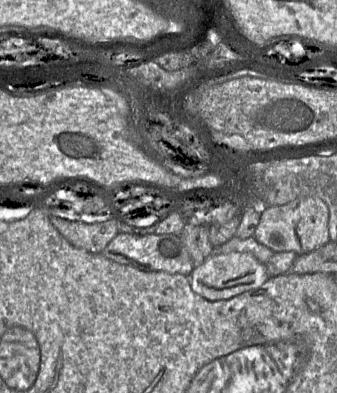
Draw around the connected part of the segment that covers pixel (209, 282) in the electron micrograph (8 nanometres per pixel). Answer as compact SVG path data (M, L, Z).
M239 252L211 254L189 275L192 291L208 301L228 300L260 287L269 278L265 264L258 261L251 253Z

